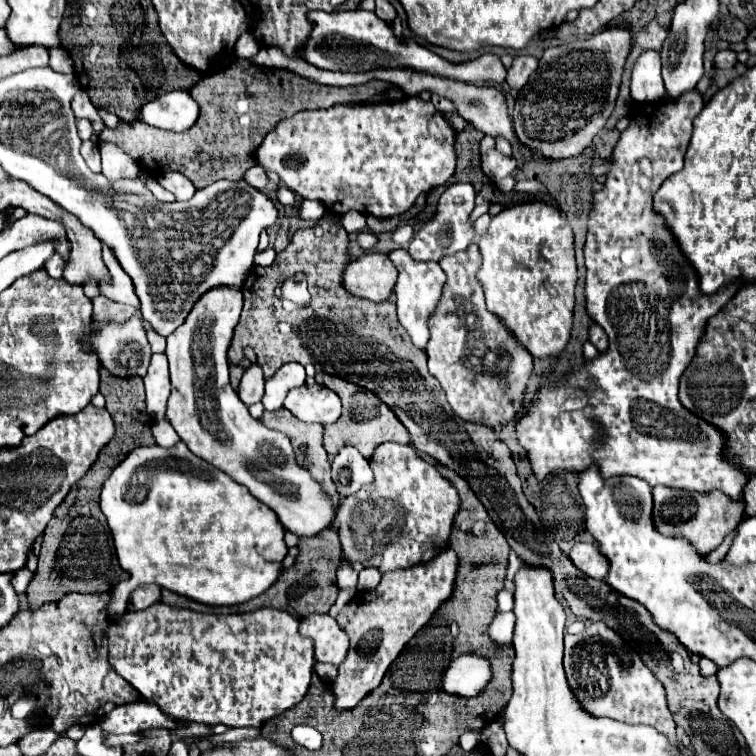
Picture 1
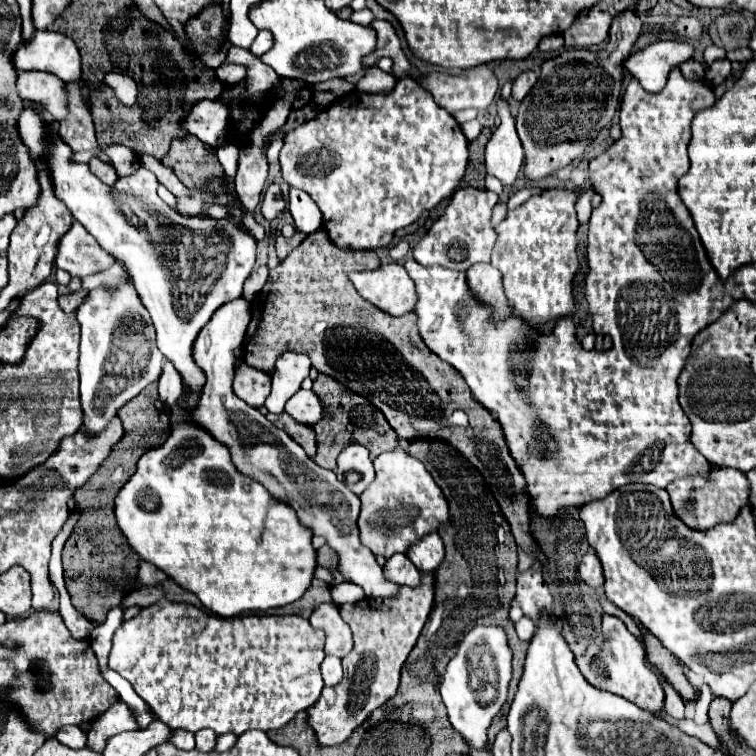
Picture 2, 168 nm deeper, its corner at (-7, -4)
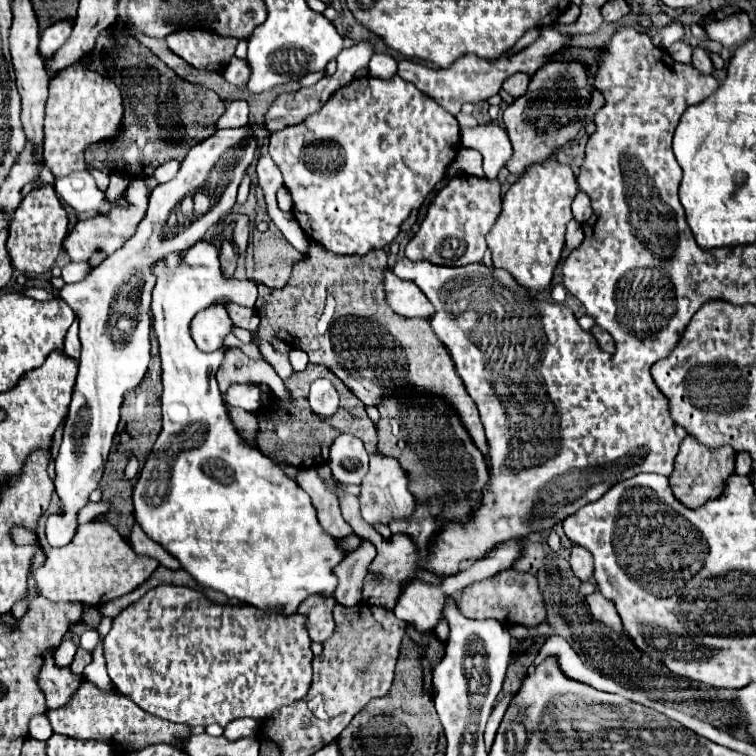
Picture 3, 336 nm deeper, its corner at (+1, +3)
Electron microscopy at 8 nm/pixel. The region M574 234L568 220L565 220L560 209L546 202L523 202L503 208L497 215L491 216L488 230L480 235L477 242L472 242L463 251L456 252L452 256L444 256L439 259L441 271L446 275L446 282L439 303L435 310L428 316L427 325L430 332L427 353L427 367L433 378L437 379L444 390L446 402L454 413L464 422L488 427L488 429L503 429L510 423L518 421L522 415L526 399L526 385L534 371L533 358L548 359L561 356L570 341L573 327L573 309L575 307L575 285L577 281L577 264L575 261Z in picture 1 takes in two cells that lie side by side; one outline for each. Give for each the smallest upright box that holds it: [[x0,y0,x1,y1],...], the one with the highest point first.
[[477,200,577,360],[425,241,534,430]]

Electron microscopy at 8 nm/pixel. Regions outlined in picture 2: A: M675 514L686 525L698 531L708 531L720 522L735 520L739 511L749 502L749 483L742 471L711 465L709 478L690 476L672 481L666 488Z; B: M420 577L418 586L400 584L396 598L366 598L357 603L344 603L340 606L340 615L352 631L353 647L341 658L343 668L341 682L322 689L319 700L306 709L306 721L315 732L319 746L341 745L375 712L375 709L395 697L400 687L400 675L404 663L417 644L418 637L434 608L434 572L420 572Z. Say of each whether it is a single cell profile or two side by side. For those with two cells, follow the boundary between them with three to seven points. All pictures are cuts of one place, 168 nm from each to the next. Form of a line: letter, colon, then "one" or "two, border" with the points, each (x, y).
A: one
B: one

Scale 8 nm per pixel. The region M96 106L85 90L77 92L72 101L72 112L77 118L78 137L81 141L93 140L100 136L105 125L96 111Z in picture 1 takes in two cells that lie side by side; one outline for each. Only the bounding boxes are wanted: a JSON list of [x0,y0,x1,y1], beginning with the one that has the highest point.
[[72,90,105,137],[77,118,95,141]]

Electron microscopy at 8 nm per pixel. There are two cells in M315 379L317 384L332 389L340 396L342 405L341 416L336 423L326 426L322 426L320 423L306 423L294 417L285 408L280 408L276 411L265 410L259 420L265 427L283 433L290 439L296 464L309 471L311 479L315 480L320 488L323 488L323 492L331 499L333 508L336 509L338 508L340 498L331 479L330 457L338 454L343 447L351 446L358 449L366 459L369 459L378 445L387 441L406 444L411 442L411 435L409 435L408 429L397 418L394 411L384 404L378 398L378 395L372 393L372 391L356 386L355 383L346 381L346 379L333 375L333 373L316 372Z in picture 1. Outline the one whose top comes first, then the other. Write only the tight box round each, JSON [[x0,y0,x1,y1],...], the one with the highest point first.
[[315,372,411,459],[259,408,340,508]]

